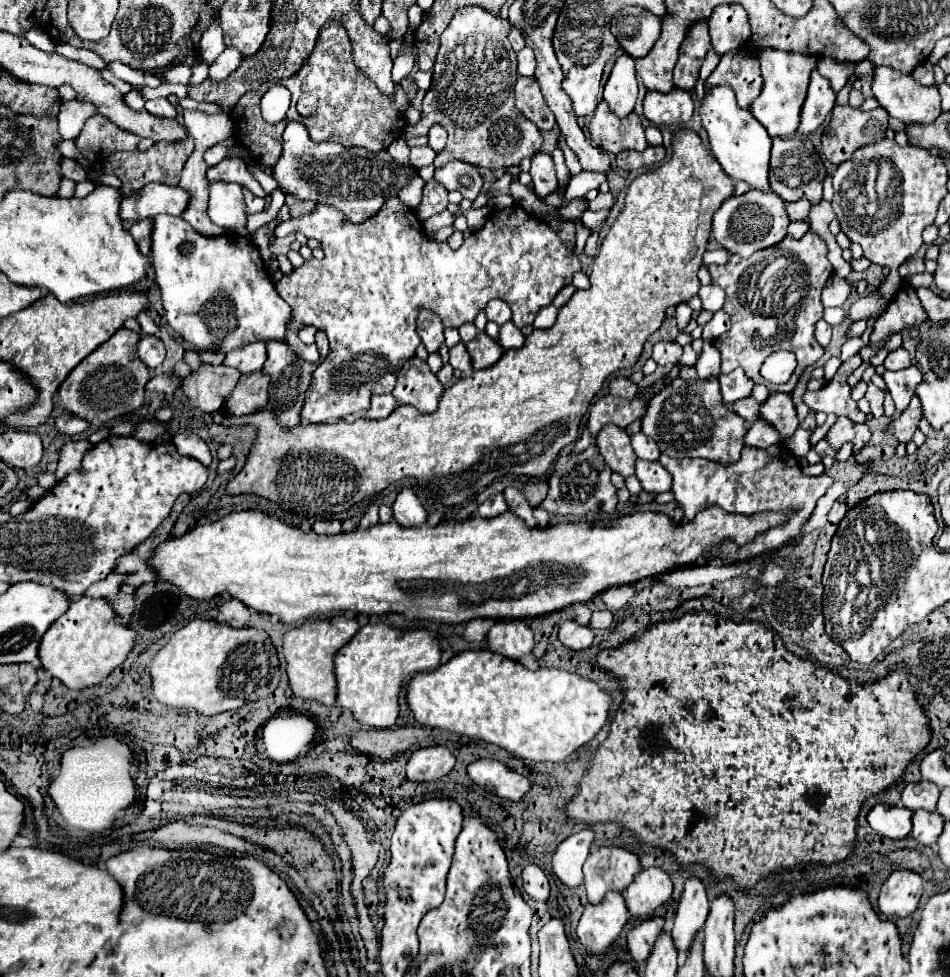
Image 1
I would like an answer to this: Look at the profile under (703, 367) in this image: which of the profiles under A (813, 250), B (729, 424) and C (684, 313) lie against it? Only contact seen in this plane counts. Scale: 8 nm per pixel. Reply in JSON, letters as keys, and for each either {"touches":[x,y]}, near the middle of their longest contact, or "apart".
{"A":{"touches":[719,355]},"B":{"touches":[708,377]},"C":"apart"}

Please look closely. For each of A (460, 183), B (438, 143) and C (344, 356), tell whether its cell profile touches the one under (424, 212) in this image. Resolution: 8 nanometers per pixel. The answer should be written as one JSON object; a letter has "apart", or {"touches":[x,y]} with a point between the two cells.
{"A":{"touches":[441,183]},"B":"apart","C":{"touches":[417,216]}}

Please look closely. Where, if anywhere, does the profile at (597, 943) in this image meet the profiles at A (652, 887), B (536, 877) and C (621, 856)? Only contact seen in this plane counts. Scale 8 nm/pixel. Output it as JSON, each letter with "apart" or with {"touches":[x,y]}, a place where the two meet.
{"A":{"touches":[626,905]},"B":"apart","C":{"touches":[605,896]}}

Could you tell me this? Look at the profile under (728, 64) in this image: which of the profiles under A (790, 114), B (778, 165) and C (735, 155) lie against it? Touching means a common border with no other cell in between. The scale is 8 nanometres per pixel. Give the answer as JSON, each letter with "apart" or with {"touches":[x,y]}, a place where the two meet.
{"A":{"touches":[762,80]},"B":"apart","C":{"touches":[734,92]}}

